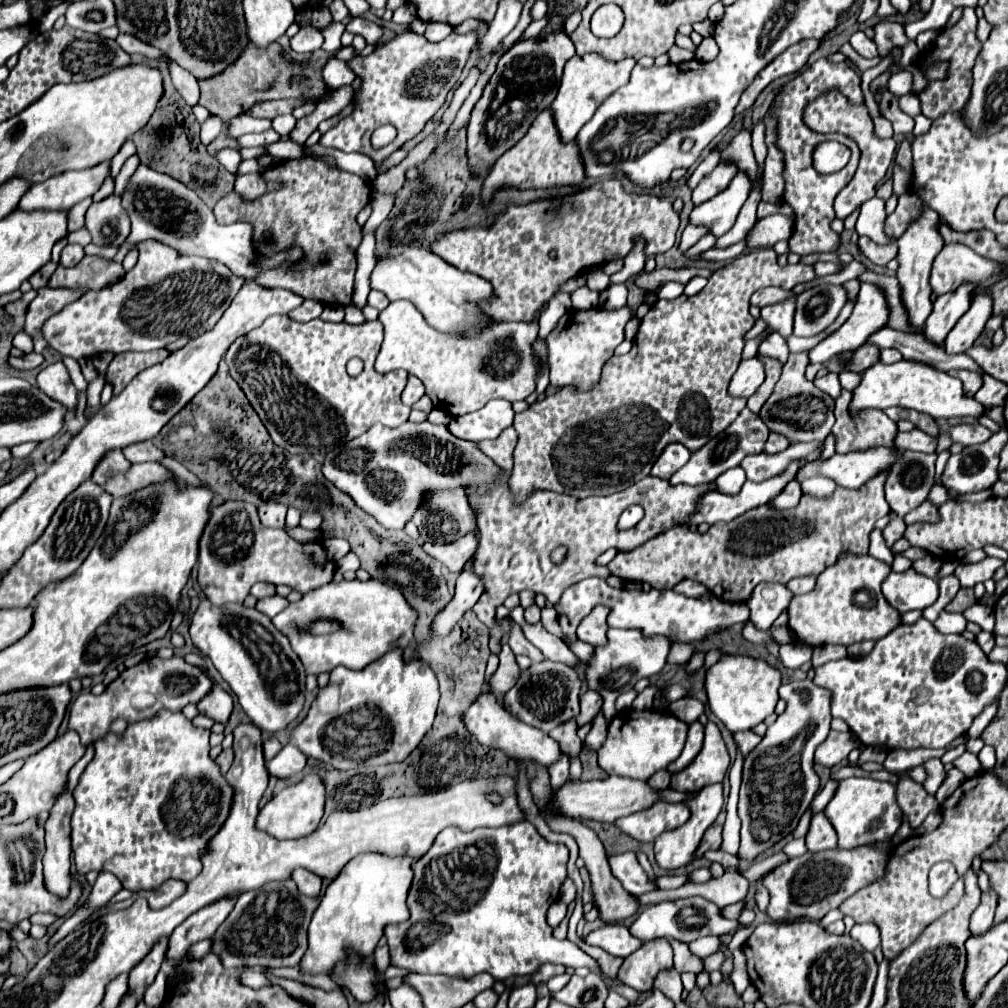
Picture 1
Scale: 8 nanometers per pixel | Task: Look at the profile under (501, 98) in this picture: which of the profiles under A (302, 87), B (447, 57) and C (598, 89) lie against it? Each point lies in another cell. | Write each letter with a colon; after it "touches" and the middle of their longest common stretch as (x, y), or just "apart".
A: apart
B: apart
C: touches (560, 79)

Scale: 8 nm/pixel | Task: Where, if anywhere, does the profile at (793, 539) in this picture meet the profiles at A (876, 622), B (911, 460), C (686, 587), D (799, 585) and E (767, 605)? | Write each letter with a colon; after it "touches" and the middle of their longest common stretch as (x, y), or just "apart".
A: touches (840, 557)
B: touches (883, 492)
C: touches (693, 580)
D: touches (799, 576)
E: touches (763, 582)

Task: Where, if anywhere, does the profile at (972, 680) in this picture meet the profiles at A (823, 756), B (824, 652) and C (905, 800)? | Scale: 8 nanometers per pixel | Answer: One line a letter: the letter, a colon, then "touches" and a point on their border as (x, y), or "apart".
A: touches (856, 737)
B: touches (830, 661)
C: apart

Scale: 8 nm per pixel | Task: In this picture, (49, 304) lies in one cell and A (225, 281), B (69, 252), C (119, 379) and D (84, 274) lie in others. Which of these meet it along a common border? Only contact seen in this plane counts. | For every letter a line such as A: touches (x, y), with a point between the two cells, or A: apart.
A: touches (56, 313)
B: apart
C: apart
D: touches (67, 287)

